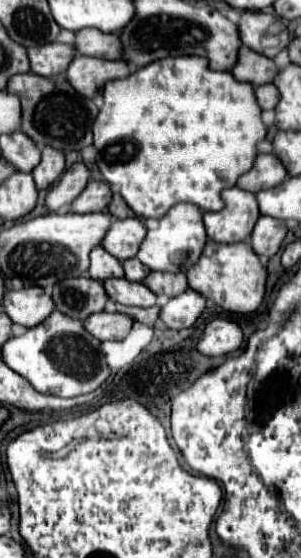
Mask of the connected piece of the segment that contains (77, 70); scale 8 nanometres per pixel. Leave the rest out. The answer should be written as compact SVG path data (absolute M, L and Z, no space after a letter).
M76 55L66 71L66 79L70 85L80 91L80 95L94 99L106 81L124 79L130 75L128 63L124 61L108 61L98 57L84 57Z

